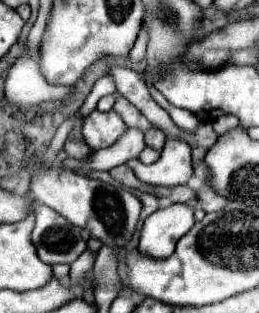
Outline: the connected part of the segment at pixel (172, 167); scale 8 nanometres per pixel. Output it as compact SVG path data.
M170 141L166 143L162 155L152 165L142 165L138 159L128 161L138 175L140 181L150 185L162 185L162 187L178 187L186 185L192 177L192 149L182 141Z

